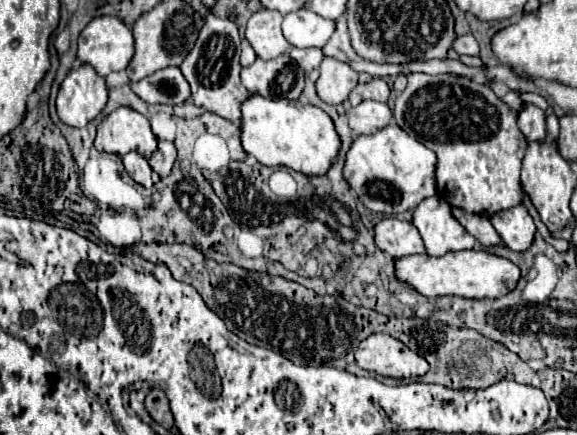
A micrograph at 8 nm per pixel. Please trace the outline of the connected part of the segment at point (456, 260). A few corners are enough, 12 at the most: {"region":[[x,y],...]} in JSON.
{"region":[[486,251],[394,259],[424,297],[510,293],[520,269]]}

